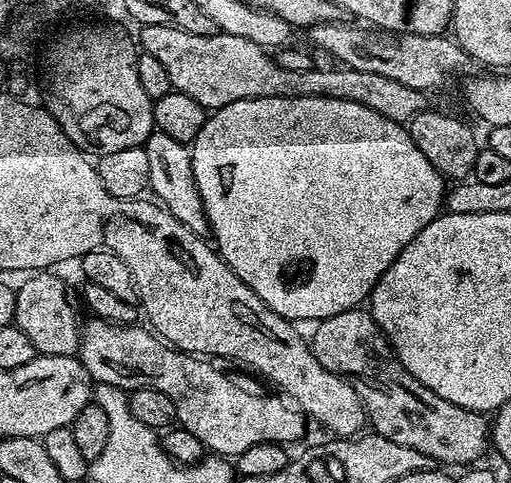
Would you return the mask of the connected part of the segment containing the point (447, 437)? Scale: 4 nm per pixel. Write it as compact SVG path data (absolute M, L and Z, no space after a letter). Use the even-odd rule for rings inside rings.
M356 309L354 311L346 311L345 313L337 313L337 317L329 317L328 319L318 320L314 324L315 332L309 335L309 346L313 357L317 357L317 361L325 369L329 369L329 373L333 373L337 377L341 377L349 385L353 385L353 389L357 393L357 397L361 397L363 409L366 418L373 426L374 434L381 437L389 437L389 441L397 441L397 445L409 445L409 449L417 449L417 453L423 453L425 457L429 457L432 461L439 465L447 465L443 463L467 463L463 465L475 465L480 462L479 459L483 455L483 450L489 447L489 419L486 414L470 411L469 409L461 409L461 405L453 405L453 401L445 401L445 397L437 397L437 393L433 393L433 389L425 389L425 385L421 385L421 381L417 381L413 377L413 373L409 373L401 365L401 361L395 356L395 351L387 341L387 336L383 330L377 325L377 321L371 316L370 310Z

